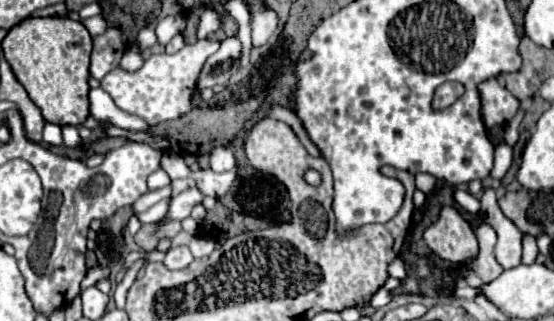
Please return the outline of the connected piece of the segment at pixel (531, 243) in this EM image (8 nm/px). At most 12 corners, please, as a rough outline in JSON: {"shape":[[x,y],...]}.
{"shape":[[524,236],[524,264],[534,264],[538,246],[532,236]]}

